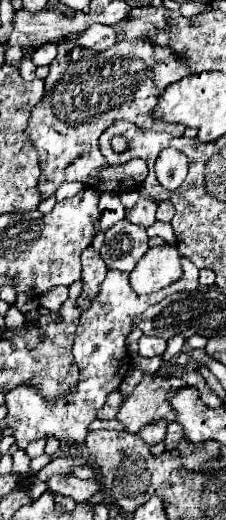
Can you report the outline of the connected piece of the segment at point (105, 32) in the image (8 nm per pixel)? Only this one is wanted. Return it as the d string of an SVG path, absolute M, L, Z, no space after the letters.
M91 25L87 33L79 33L79 37L67 37L67 43L77 43L81 47L87 47L91 51L103 51L109 49L113 43L117 43L117 31L111 25Z

